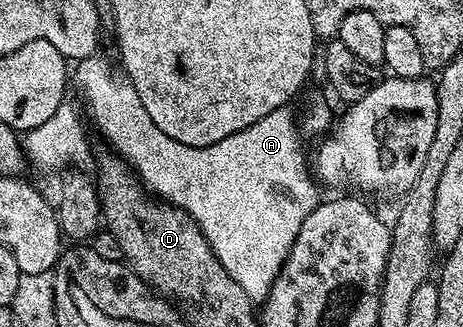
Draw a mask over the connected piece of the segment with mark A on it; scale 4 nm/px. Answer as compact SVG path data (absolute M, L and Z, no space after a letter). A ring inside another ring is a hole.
M102 55L85 57L84 60L77 62L75 69L78 70L75 73L73 70L73 80L75 77L78 89L82 92L82 97L86 100L87 107L90 108L91 119L98 124L99 131L114 144L112 146L113 152L134 170L138 180L142 182L143 186L155 198L176 205L179 209L186 210L186 214L200 227L200 231L206 236L210 246L214 248L214 254L220 259L224 271L228 271L228 275L232 275L232 279L236 279L236 283L240 283L240 287L244 287L244 295L248 295L251 301L255 303L265 302L266 298L270 295L272 283L278 277L278 272L282 270L282 264L286 262L288 255L292 251L292 243L296 243L296 235L300 235L300 227L304 223L304 219L308 219L308 215L312 215L312 211L320 203L320 196L318 197L319 186L316 184L315 178L308 168L308 157L302 154L301 139L303 140L303 138L299 133L300 125L296 117L294 121L294 113L290 110L290 107L268 111L268 115L264 115L264 119L256 119L256 123L252 123L248 127L228 135L228 139L220 139L220 143L212 143L208 147L188 147L184 143L176 143L176 139L168 139L168 135L164 135L164 131L160 131L160 127L156 127L156 123L152 123L152 118L148 116L148 111L144 111L144 103L140 103L140 95L136 95L132 83L127 81L125 76L115 66L114 70L102 58Z

